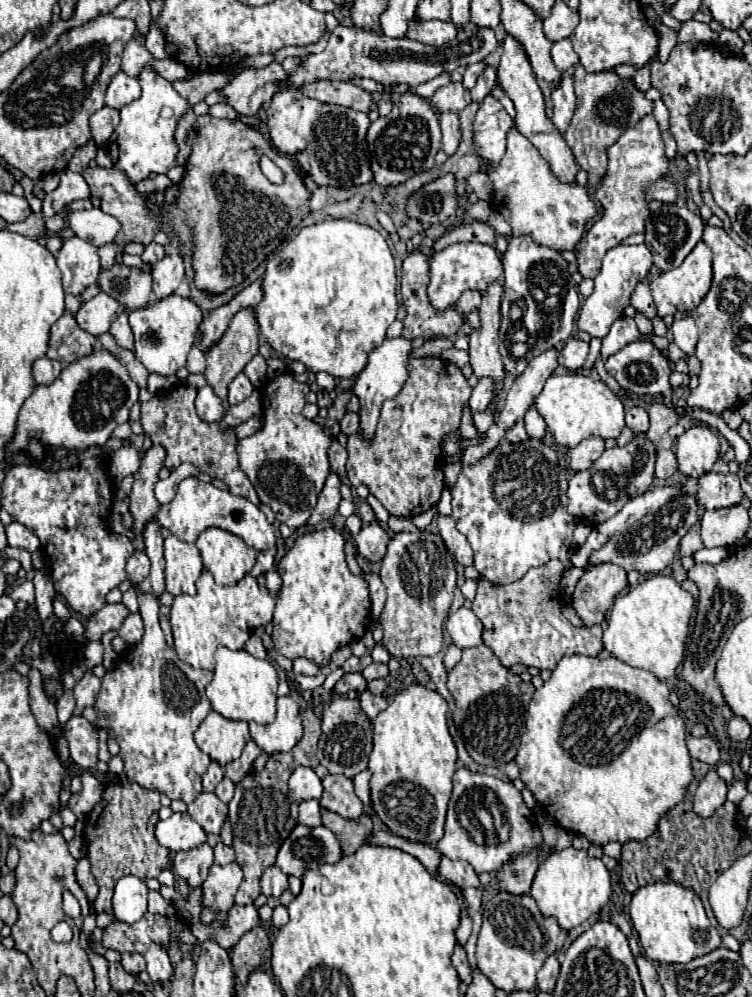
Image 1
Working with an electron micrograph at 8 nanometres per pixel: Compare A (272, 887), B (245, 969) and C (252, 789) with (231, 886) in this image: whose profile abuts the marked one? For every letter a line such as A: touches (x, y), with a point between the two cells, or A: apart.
A: apart
B: apart
C: touches (241, 880)

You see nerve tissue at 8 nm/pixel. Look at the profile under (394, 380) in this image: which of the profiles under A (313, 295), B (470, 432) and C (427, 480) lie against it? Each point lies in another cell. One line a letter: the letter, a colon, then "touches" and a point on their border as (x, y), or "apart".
A: touches (368, 357)
B: apart
C: touches (384, 401)

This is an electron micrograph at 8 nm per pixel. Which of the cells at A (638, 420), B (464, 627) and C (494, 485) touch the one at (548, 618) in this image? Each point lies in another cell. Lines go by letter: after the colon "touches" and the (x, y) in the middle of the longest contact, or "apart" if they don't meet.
A: apart
B: touches (481, 622)
C: touches (524, 574)

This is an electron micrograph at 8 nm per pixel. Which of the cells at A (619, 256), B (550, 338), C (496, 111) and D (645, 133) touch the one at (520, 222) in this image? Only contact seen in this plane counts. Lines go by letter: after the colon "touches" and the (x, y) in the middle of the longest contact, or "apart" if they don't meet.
A: apart
B: touches (536, 242)
C: touches (505, 149)
D: touches (590, 222)

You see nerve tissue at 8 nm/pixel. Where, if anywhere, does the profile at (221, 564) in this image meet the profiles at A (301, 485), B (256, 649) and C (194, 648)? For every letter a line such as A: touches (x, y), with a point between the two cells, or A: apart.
A: apart
B: apart
C: touches (220, 584)

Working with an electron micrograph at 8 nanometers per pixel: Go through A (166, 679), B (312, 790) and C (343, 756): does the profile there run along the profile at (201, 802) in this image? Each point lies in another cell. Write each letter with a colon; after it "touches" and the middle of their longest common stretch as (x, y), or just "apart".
A: touches (195, 797)
B: apart
C: apart

